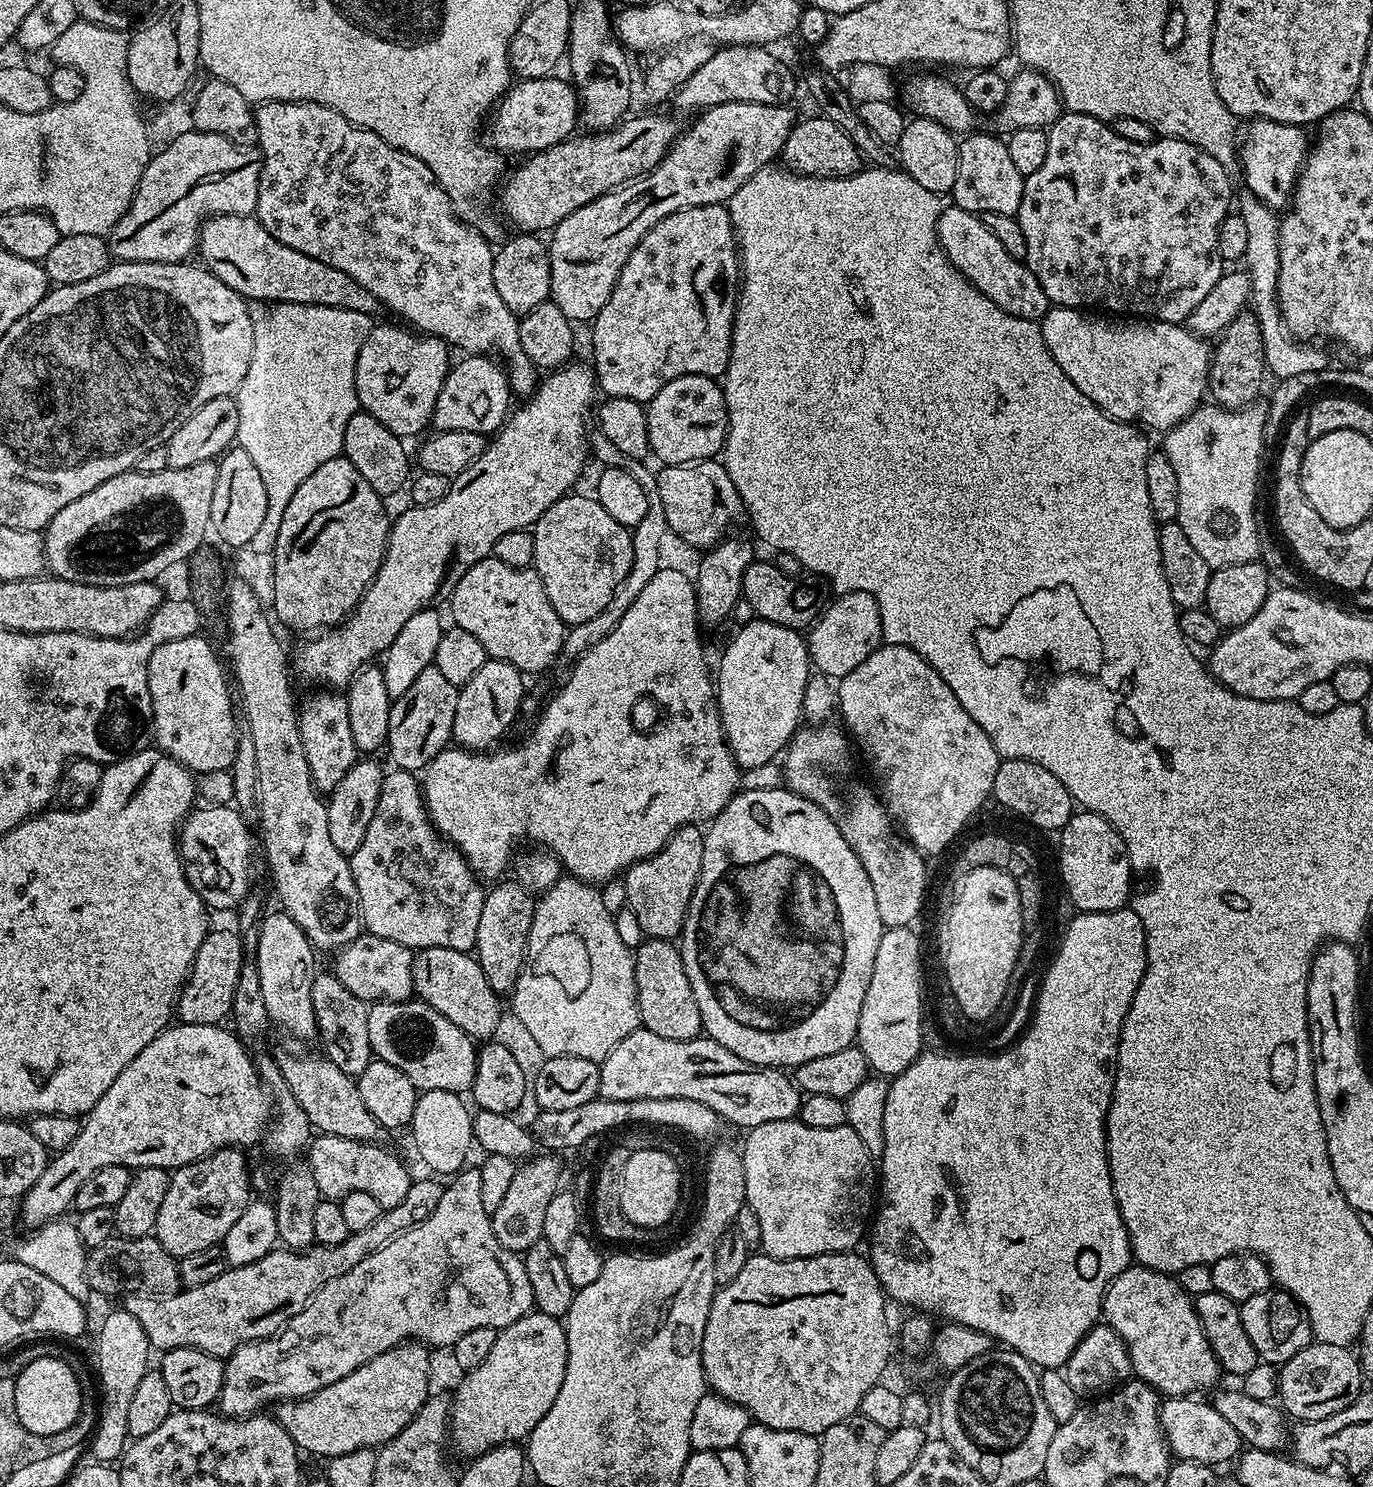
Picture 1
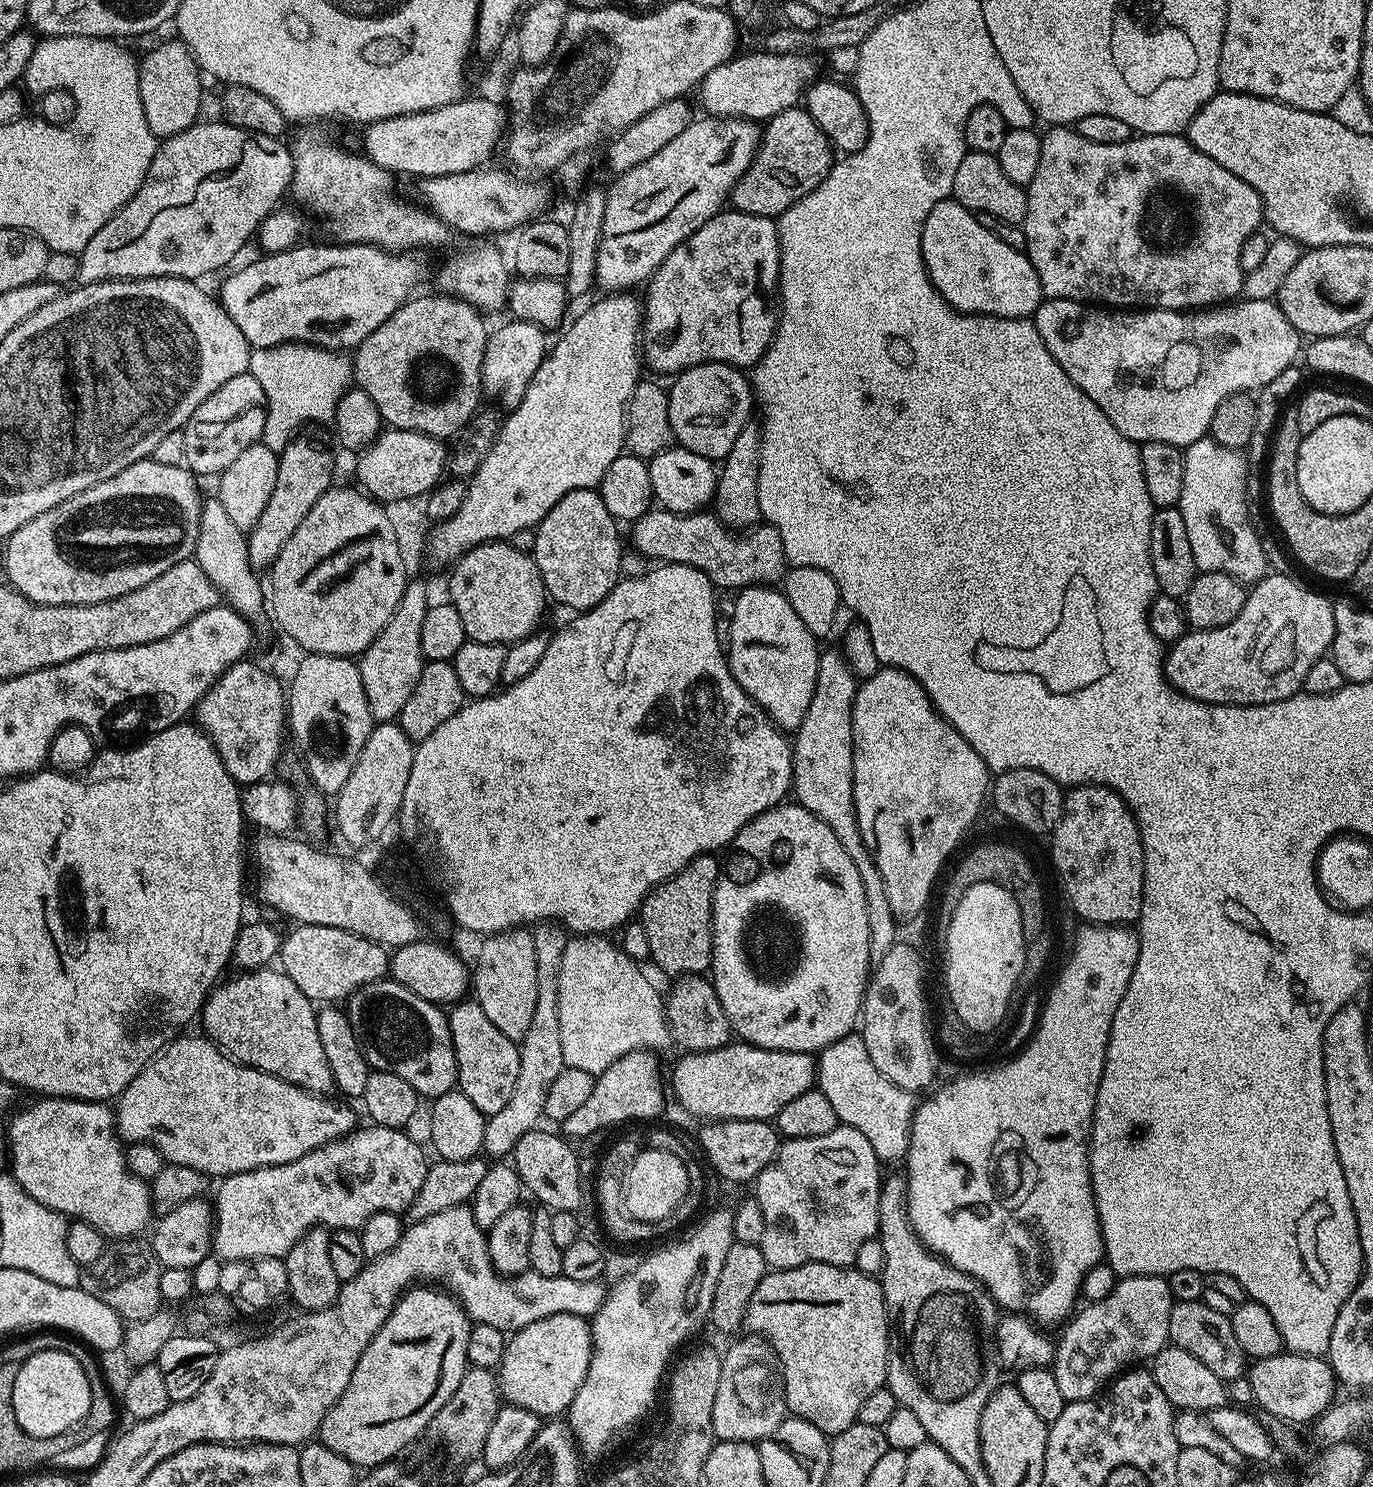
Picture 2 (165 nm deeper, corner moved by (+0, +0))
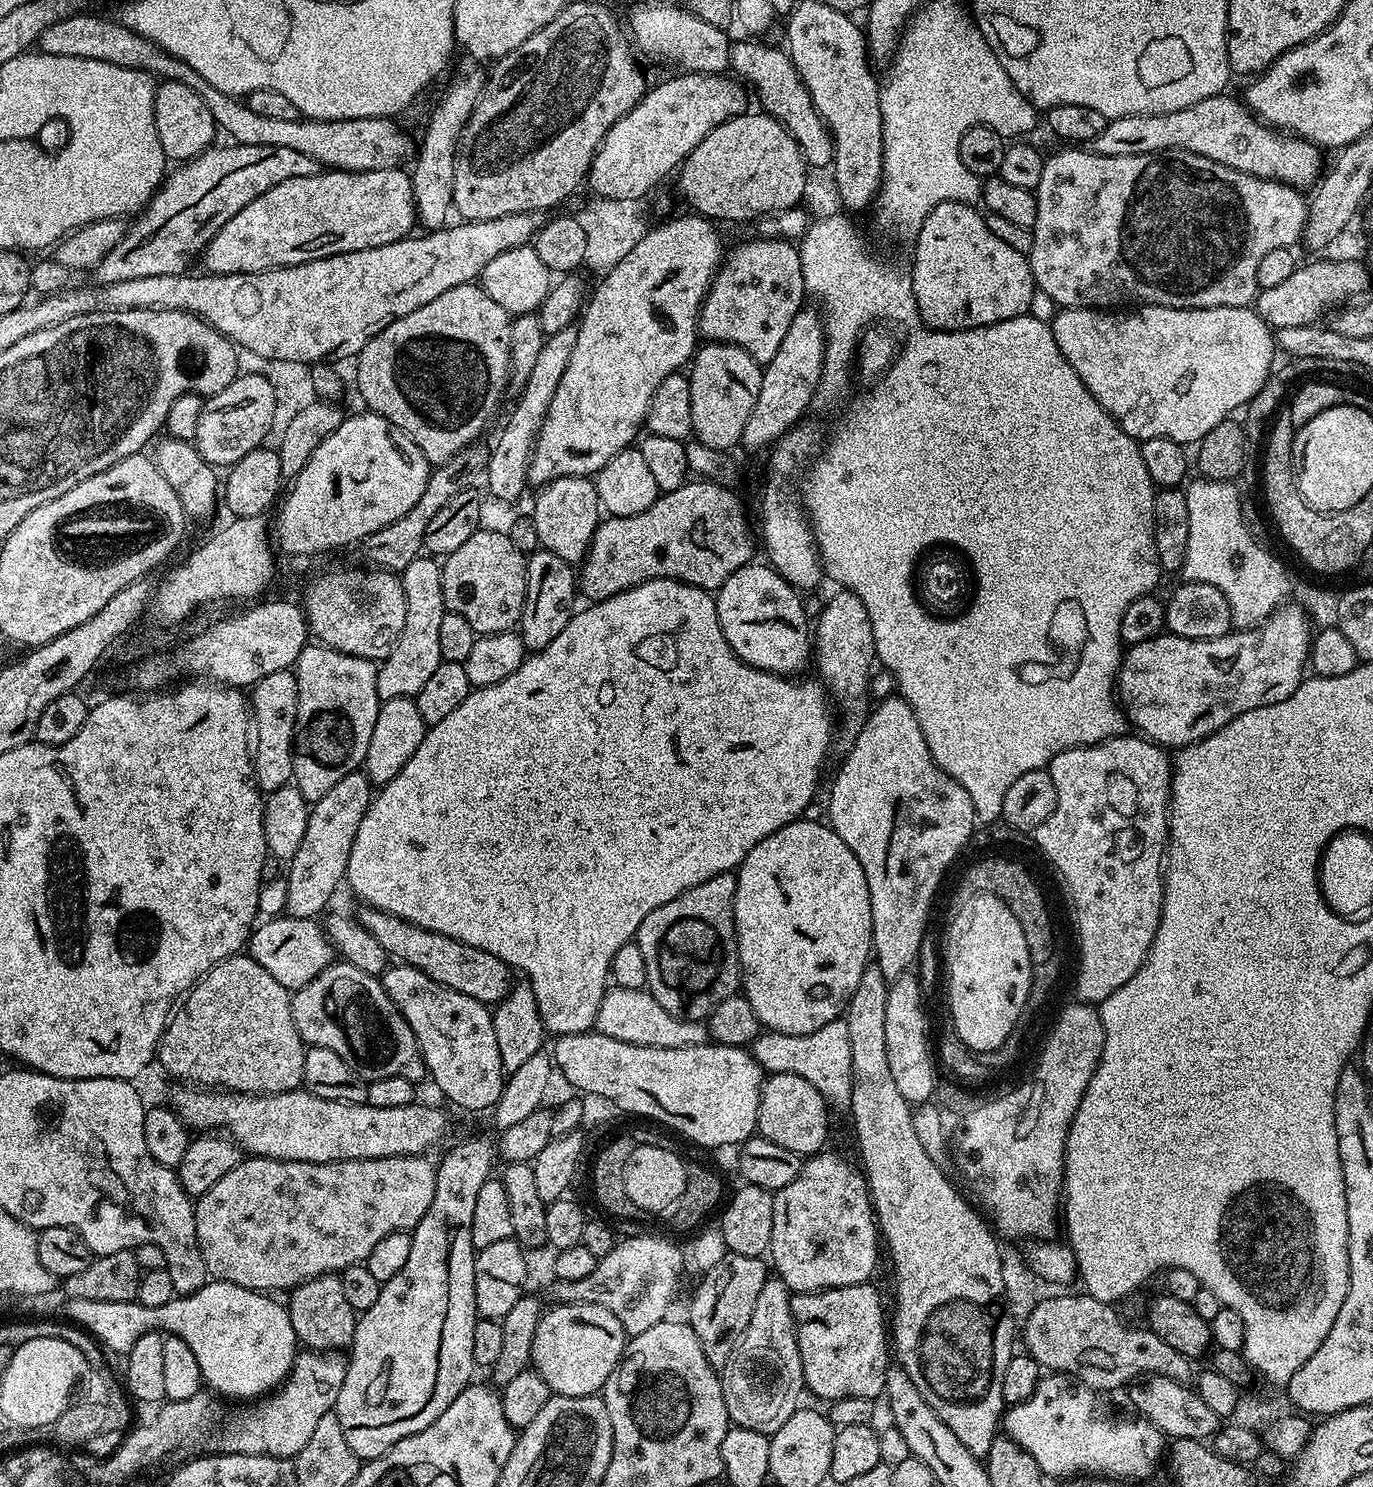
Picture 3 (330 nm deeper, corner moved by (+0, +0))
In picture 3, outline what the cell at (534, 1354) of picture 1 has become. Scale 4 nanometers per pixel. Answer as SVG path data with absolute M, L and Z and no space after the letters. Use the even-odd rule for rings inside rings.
M557 1303L541 1315L538 1330L534 1330L531 1367L546 1382L551 1392L558 1396L595 1396L603 1389L610 1374L620 1363L626 1343L626 1333L622 1322L598 1304L562 1304Z

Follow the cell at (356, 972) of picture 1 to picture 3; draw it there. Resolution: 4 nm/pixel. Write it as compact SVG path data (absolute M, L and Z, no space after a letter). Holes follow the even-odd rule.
M281 914L275 918L268 918L263 921L264 925L257 927L250 936L250 955L253 960L262 966L262 970L267 970L272 977L282 986L289 990L295 990L306 986L323 968L327 968L334 960L334 949L328 936L324 933L323 927L315 919L303 920L294 918L287 914Z

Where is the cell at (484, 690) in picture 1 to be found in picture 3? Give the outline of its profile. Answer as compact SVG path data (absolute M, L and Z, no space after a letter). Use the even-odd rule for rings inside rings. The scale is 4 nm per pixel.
M537 550L527 557L526 602L520 615L518 631L525 649L529 653L540 652L572 621L577 607L578 576L573 565L568 564L558 554Z

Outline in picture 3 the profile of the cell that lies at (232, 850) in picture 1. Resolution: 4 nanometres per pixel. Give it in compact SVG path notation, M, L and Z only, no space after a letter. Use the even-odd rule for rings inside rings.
M364 906L361 909L358 914L359 923L367 932L374 934L374 938L378 938L393 961L422 970L422 974L426 974L434 982L450 990L458 990L458 994L466 994L489 1006L495 1006L508 997L514 983L514 972L494 954L486 954L486 950L466 946L466 942L431 932L388 912L380 912L377 908Z

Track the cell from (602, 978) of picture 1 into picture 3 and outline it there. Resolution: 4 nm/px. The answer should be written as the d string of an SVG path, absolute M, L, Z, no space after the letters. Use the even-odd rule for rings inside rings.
M613 987L605 991L594 1028L610 1038L651 1048L685 1048L695 1044L707 1044L710 1040L708 1029L701 1021L679 1020L674 1014L662 1010L652 993L644 988L626 990Z

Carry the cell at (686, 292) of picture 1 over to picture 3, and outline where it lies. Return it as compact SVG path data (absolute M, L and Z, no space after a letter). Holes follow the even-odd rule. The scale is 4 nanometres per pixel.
M783 238L755 239L738 245L729 256L727 253L723 257L720 267L716 269L708 295L700 305L698 332L708 342L736 344L763 366L770 362L770 358L774 358L774 354L778 354L778 346L782 346L782 338L786 338L790 322L794 322L801 308L805 307L806 293L799 247L793 241Z

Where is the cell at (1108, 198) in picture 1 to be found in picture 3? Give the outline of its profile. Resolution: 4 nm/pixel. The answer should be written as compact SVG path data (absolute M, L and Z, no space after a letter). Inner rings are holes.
M1064 146L1061 152L1049 155L1042 166L1042 178L1038 186L1034 189L1036 194L1036 205L1038 214L1034 218L1034 226L1030 230L1032 233L1032 249L1026 253L1028 265L1032 271L1032 278L1036 281L1036 287L1041 293L1045 292L1050 299L1060 308L1094 308L1097 310L1112 310L1117 306L1147 306L1157 304L1163 308L1217 308L1218 306L1238 306L1243 308L1251 305L1255 301L1258 291L1256 279L1258 278L1258 262L1262 262L1262 257L1270 250L1279 248L1292 248L1295 240L1299 241L1304 235L1305 224L1308 220L1308 207L1305 197L1295 188L1288 187L1287 184L1279 184L1277 180L1263 180L1257 176L1251 176L1245 172L1234 170L1230 166L1222 166L1222 162L1214 162L1205 156L1190 154L1189 152L1151 152L1150 154L1134 154L1133 156L1103 156L1091 150L1085 150L1080 146Z

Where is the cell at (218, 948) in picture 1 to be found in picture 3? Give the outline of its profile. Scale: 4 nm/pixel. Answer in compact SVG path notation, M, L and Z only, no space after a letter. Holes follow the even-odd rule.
M357 770L346 774L346 778L340 779L323 798L311 805L312 813L303 821L300 839L291 853L292 865L286 873L288 889L284 912L287 915L303 920L319 917L319 912L331 902L340 884L342 888L348 874L350 850L373 795L372 781L364 771Z

